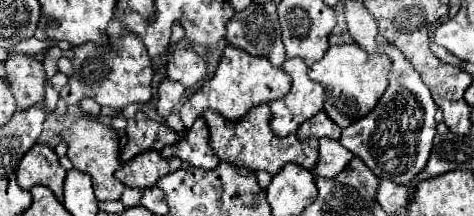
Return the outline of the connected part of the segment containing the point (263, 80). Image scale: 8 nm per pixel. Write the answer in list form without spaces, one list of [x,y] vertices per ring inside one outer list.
[[[228,45],[224,49],[224,55],[220,59],[220,65],[214,77],[206,81],[188,101],[184,101],[180,109],[180,119],[184,121],[184,127],[190,129],[194,119],[200,117],[204,109],[214,109],[214,111],[220,111],[226,119],[234,121],[234,119],[240,119],[252,105],[282,99],[290,91],[290,83],[292,79],[280,67],[274,67],[266,57],[256,57],[238,47]]]

